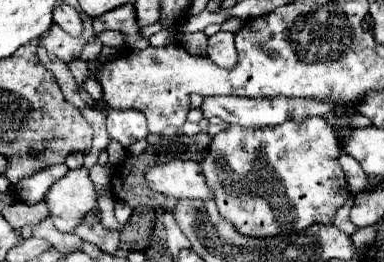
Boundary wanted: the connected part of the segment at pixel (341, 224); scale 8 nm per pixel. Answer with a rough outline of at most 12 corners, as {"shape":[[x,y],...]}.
{"shape":[[353,199],[345,201],[335,213],[335,227],[353,237],[359,227],[351,223]]}

